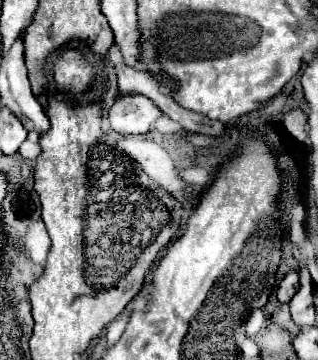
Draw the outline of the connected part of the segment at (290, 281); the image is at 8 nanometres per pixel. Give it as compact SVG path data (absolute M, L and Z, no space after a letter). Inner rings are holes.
M290 271L290 273L282 279L282 283L280 283L280 287L278 287L278 301L280 301L280 303L288 303L288 301L296 295L298 289L300 289L298 273L296 273L296 271Z

